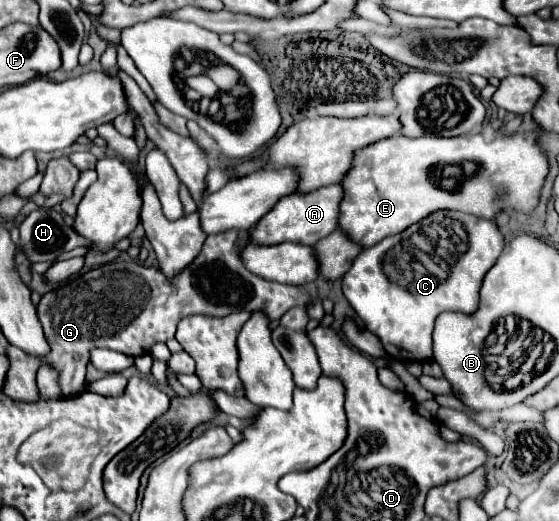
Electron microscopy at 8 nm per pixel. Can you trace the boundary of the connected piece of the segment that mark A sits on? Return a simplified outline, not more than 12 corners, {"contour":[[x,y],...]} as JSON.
{"contour":[[342,186],[282,196],[256,246],[314,246],[336,230]]}

